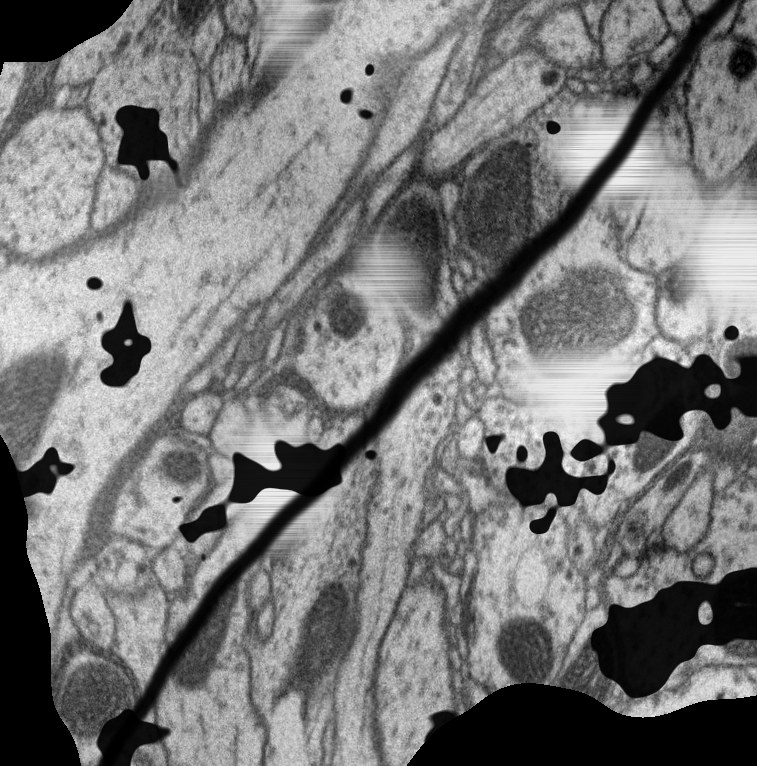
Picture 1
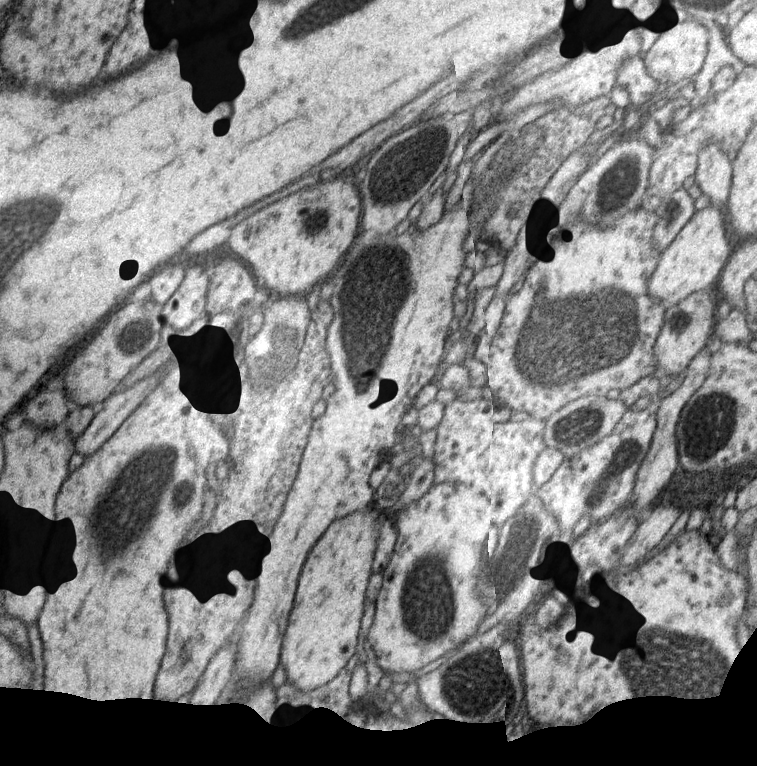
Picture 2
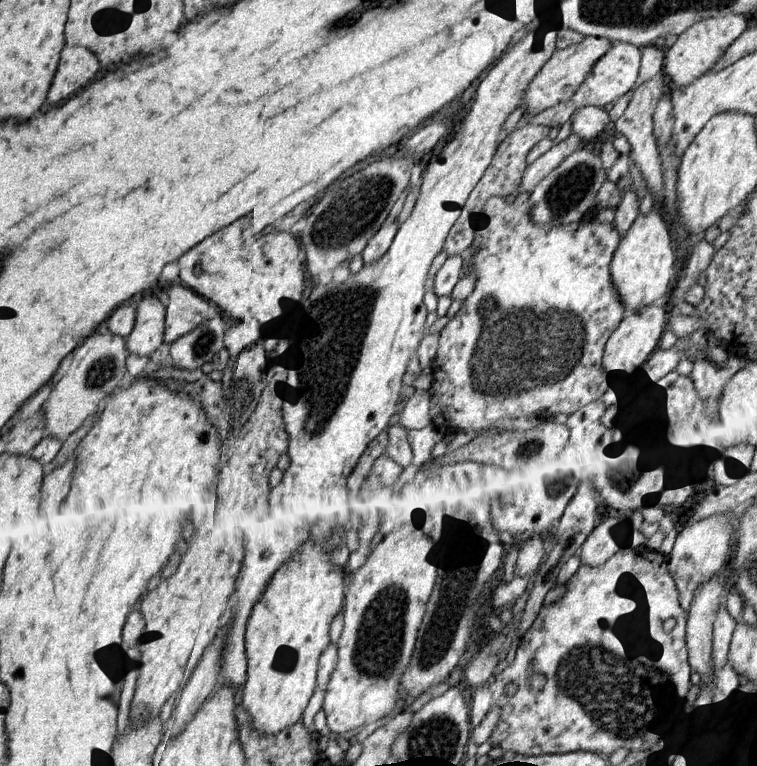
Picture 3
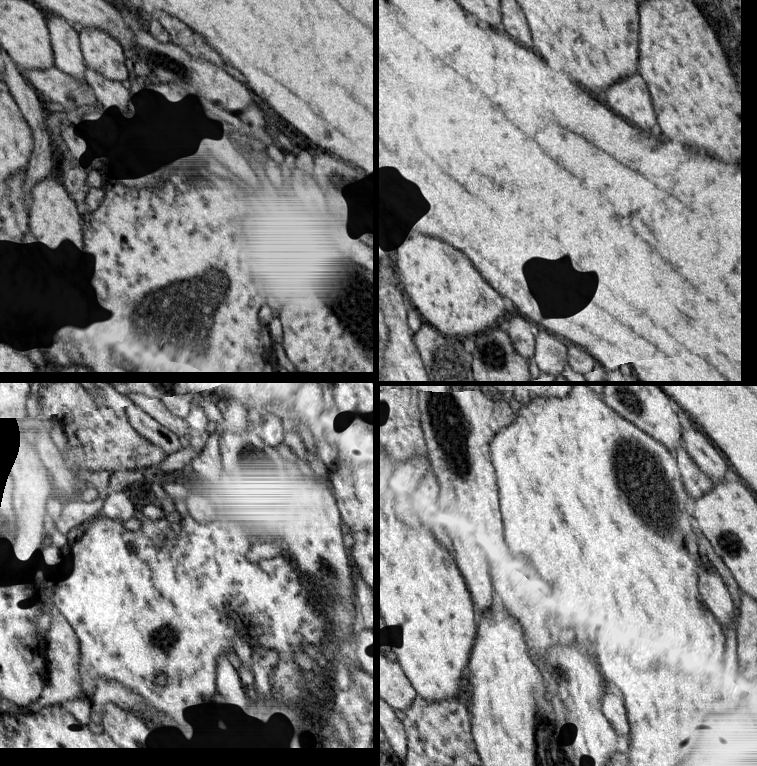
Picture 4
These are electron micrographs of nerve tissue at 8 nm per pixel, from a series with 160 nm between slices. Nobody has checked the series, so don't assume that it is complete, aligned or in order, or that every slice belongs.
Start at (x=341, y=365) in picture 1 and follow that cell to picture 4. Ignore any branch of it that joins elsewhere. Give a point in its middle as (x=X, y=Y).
(x=450, y=294)

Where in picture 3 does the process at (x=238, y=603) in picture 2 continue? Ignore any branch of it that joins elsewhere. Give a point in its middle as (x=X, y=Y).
(x=175, y=614)

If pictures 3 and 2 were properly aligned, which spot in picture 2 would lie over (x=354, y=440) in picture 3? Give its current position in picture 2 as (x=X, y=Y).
(x=403, y=380)

